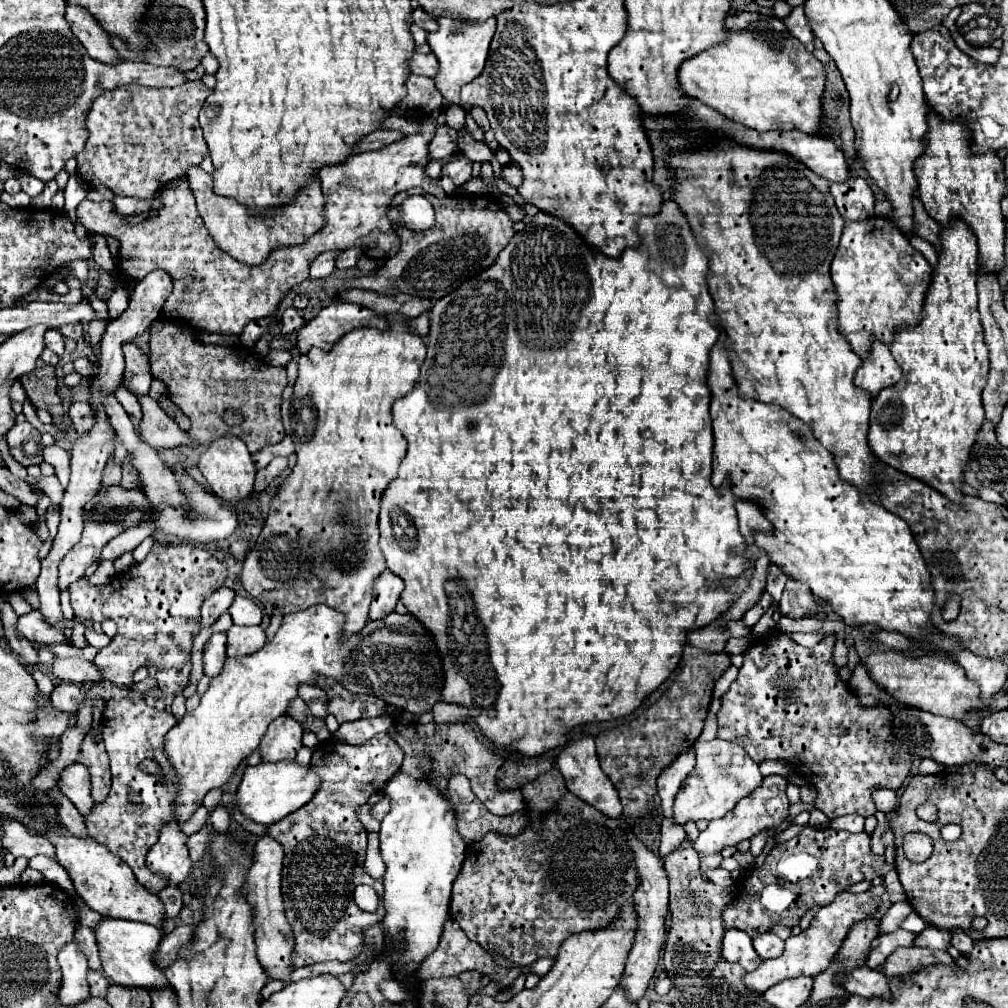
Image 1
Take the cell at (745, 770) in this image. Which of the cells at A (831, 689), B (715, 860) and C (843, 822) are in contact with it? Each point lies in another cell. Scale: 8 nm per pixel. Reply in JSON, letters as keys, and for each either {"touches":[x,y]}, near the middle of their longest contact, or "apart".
{"A":{"touches":[741,747]},"B":"apart","C":"apart"}

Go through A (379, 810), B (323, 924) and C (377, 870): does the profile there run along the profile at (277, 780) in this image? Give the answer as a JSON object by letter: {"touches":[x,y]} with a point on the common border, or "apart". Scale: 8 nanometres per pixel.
{"A":"apart","B":{"touches":[303,804]},"C":"apart"}

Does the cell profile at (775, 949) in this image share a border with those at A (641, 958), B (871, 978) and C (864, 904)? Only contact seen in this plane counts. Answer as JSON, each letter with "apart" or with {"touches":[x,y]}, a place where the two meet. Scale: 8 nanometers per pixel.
{"A":"apart","B":"apart","C":{"touches":[777,956]}}

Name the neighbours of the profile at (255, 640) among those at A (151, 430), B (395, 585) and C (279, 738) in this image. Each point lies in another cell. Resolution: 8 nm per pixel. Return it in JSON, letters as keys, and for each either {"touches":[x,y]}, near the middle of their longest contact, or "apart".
{"A":"apart","B":"apart","C":"apart"}

